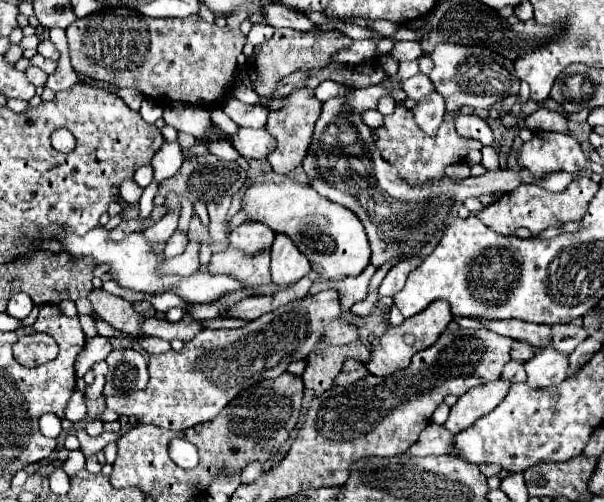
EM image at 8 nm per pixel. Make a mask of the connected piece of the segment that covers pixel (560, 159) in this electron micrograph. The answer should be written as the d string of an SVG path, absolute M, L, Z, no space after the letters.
M543 132L543 136L535 134L521 146L517 162L539 178L557 170L579 172L585 168L587 156L571 136L559 132Z

